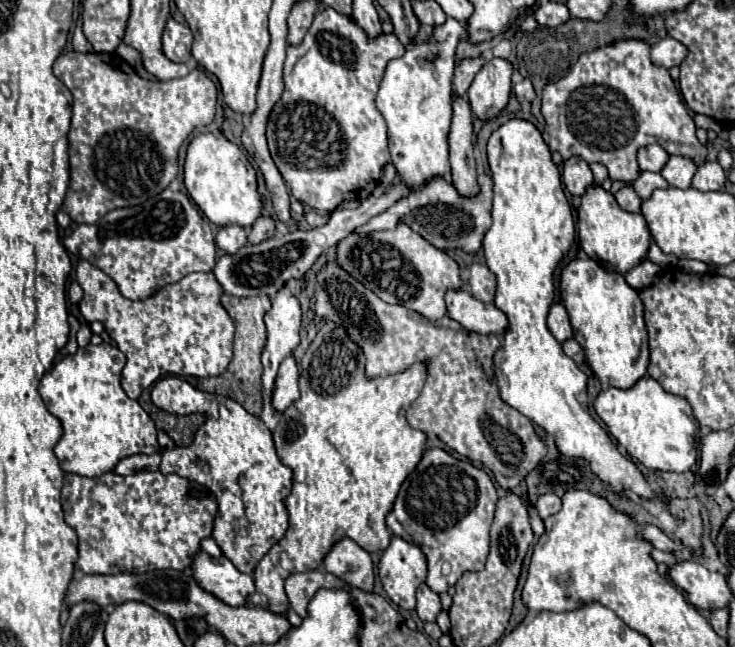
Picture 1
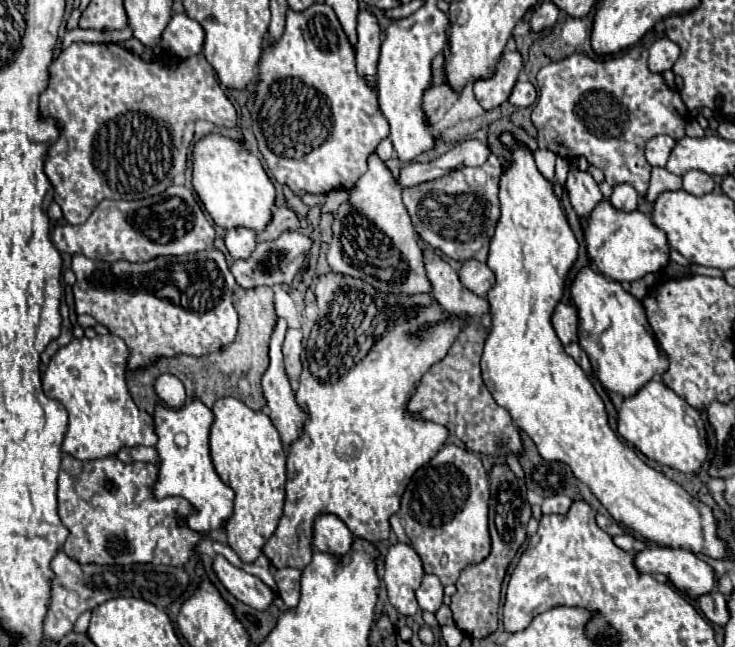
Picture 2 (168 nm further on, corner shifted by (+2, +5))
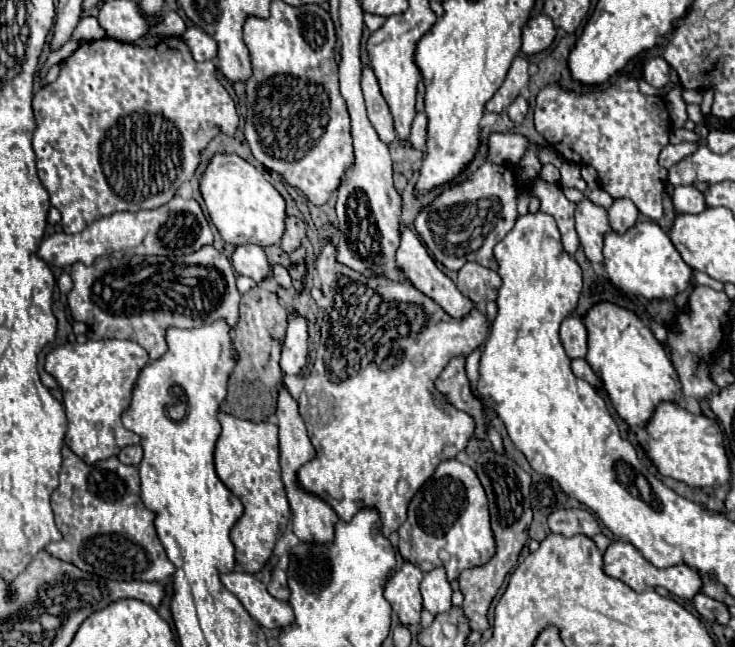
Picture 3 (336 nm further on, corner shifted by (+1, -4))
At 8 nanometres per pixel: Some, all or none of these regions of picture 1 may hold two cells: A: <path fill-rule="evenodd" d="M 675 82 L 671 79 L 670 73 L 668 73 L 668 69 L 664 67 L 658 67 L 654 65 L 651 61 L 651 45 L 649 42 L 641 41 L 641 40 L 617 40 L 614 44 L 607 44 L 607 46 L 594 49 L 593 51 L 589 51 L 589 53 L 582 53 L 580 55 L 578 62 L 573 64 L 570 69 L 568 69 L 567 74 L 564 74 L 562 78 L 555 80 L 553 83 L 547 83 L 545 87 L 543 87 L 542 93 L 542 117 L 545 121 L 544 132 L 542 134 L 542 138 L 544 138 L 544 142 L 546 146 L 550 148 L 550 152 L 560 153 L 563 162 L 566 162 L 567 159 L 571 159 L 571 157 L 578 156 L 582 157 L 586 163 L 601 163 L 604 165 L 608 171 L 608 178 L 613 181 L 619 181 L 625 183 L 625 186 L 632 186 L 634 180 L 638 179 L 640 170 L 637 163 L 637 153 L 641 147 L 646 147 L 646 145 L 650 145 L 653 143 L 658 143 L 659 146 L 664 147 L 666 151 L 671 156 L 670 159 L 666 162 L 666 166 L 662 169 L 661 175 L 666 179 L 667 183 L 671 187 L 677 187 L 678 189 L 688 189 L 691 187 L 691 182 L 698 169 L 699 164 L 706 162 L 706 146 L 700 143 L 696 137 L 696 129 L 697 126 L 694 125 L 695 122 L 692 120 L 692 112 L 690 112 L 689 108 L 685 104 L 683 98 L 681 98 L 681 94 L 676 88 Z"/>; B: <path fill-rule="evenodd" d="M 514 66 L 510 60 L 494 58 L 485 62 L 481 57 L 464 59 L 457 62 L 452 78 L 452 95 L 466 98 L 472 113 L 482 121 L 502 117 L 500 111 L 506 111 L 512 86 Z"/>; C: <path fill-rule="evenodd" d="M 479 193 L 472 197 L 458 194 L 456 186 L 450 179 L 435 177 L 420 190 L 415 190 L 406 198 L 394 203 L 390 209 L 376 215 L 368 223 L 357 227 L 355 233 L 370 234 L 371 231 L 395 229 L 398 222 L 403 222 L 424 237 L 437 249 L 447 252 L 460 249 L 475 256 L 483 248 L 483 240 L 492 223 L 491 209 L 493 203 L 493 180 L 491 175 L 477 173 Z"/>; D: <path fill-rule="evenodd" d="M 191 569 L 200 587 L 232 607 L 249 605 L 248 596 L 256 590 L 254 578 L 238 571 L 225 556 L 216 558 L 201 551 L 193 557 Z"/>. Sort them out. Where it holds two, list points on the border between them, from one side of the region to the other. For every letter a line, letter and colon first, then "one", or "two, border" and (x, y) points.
A: two, border (671, 156), (673, 154), (689, 156), (698, 164)
B: two, border (484, 61), (469, 84), (466, 97)
C: one
D: one

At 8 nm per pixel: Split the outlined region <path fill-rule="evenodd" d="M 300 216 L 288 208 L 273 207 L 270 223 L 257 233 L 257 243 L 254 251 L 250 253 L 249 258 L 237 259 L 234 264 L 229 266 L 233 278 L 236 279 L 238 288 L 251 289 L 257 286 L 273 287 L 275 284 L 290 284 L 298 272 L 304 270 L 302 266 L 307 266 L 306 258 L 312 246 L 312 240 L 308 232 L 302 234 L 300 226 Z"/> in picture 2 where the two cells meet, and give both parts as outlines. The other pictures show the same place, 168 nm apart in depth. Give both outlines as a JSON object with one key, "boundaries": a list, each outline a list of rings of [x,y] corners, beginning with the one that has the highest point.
{"boundaries":[[[[286,205],[283,207],[273,207],[272,217],[270,223],[257,233],[257,241],[271,241],[278,238],[280,234],[288,230],[302,230],[300,226],[300,216],[288,208]]],[[[288,230],[282,232],[278,238],[271,241],[257,241],[254,251],[249,258],[237,259],[229,266],[233,278],[236,279],[238,288],[251,289],[257,286],[273,287],[275,284],[290,284],[298,272],[307,266],[306,258],[312,246],[308,232],[304,230]]]]}

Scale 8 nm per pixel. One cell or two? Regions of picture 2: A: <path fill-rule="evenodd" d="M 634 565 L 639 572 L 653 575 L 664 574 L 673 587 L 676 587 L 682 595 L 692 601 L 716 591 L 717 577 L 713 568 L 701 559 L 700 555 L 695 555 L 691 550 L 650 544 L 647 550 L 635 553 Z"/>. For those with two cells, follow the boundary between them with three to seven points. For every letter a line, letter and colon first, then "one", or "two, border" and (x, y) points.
A: one

